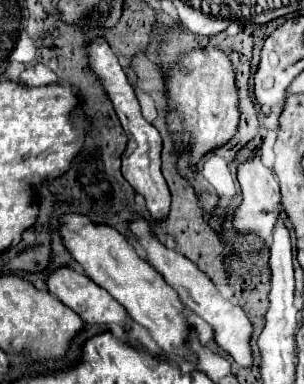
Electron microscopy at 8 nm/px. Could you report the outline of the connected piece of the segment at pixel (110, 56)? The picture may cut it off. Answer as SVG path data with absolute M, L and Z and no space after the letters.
M95 39L89 45L89 59L91 59L91 69L101 79L109 99L113 101L115 113L117 113L117 117L119 117L119 121L121 121L121 125L123 125L123 129L127 133L127 139L129 139L127 149L123 153L123 177L129 181L129 185L139 195L143 195L151 219L153 221L163 221L169 215L171 191L169 191L169 187L167 187L167 183L165 183L165 179L161 175L161 147L163 147L161 135L151 123L147 123L143 119L135 89L129 83L123 67L119 65L119 59L115 57L115 53L109 49L109 45L103 39Z

